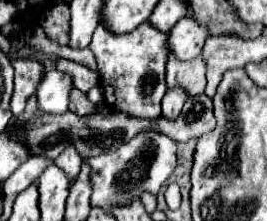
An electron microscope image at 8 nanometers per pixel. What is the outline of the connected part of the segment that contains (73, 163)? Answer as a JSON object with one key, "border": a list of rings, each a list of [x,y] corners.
{"border":[[[66,146],[66,150],[62,150],[62,154],[54,160],[56,166],[60,166],[62,170],[66,170],[66,174],[70,176],[70,180],[74,182],[74,178],[78,176],[78,170],[82,166],[82,158],[80,154],[74,150],[74,146]]]}

